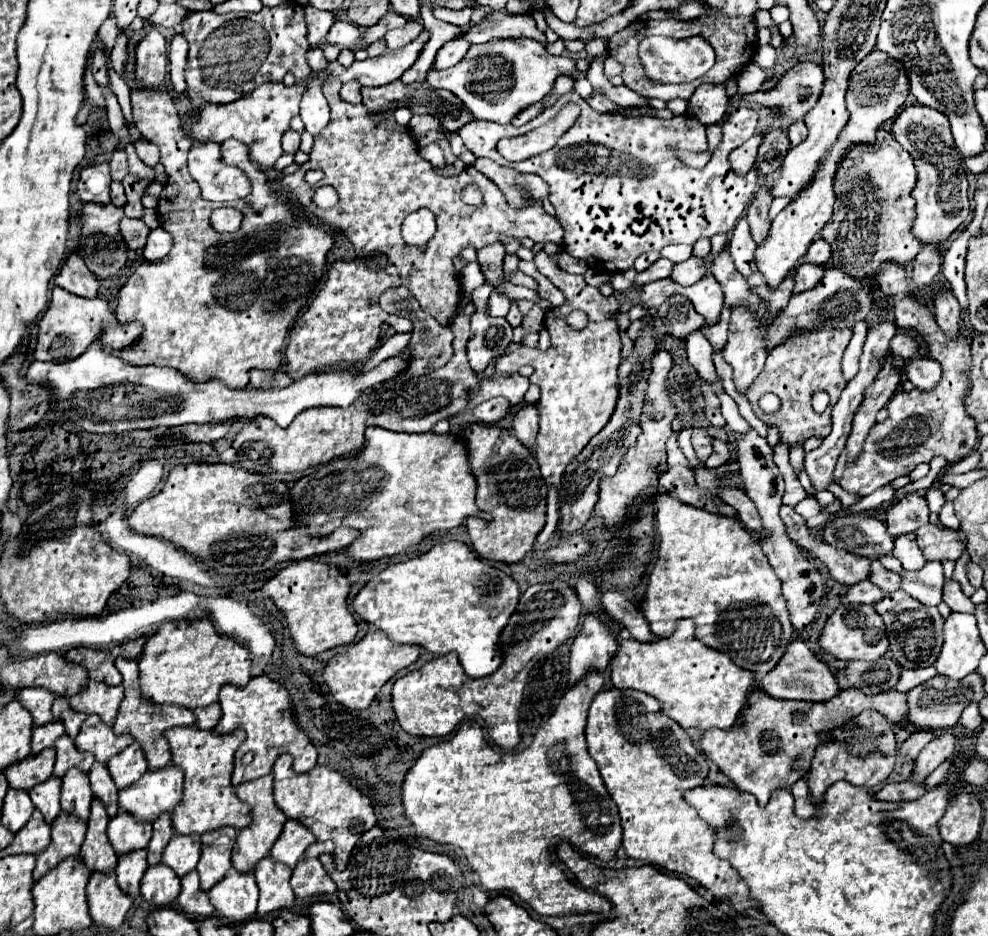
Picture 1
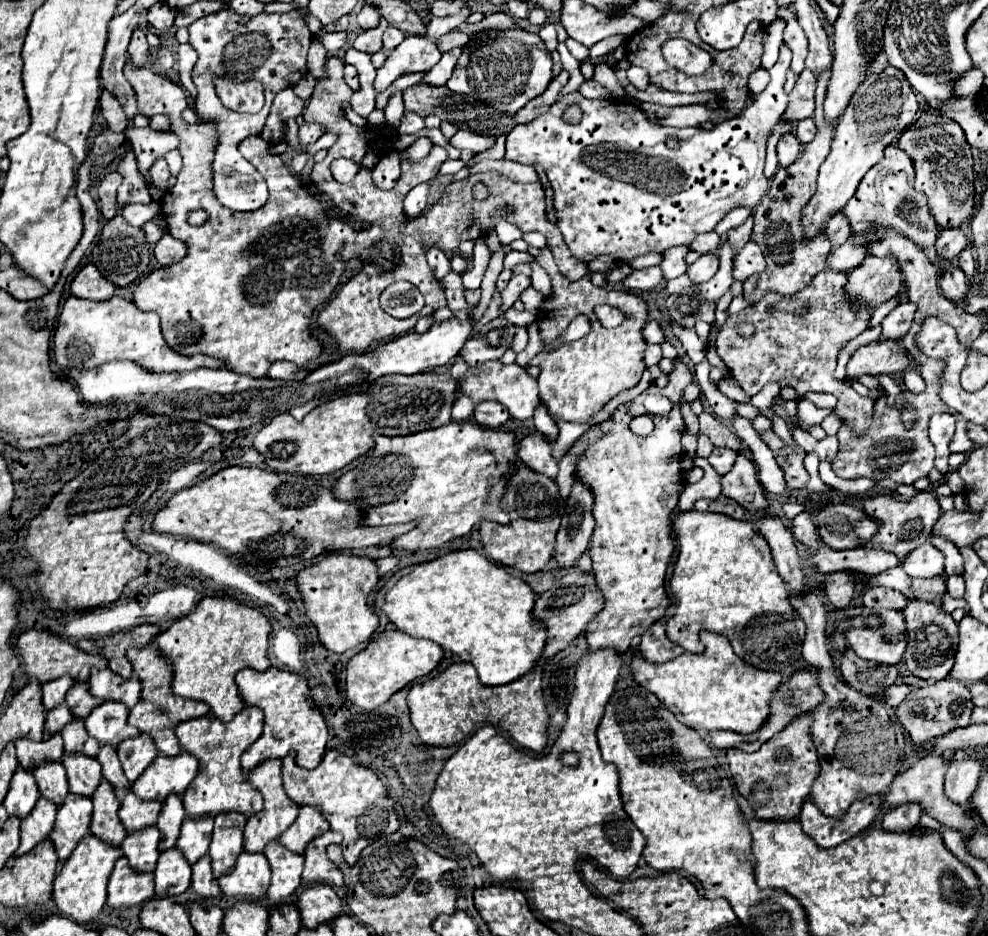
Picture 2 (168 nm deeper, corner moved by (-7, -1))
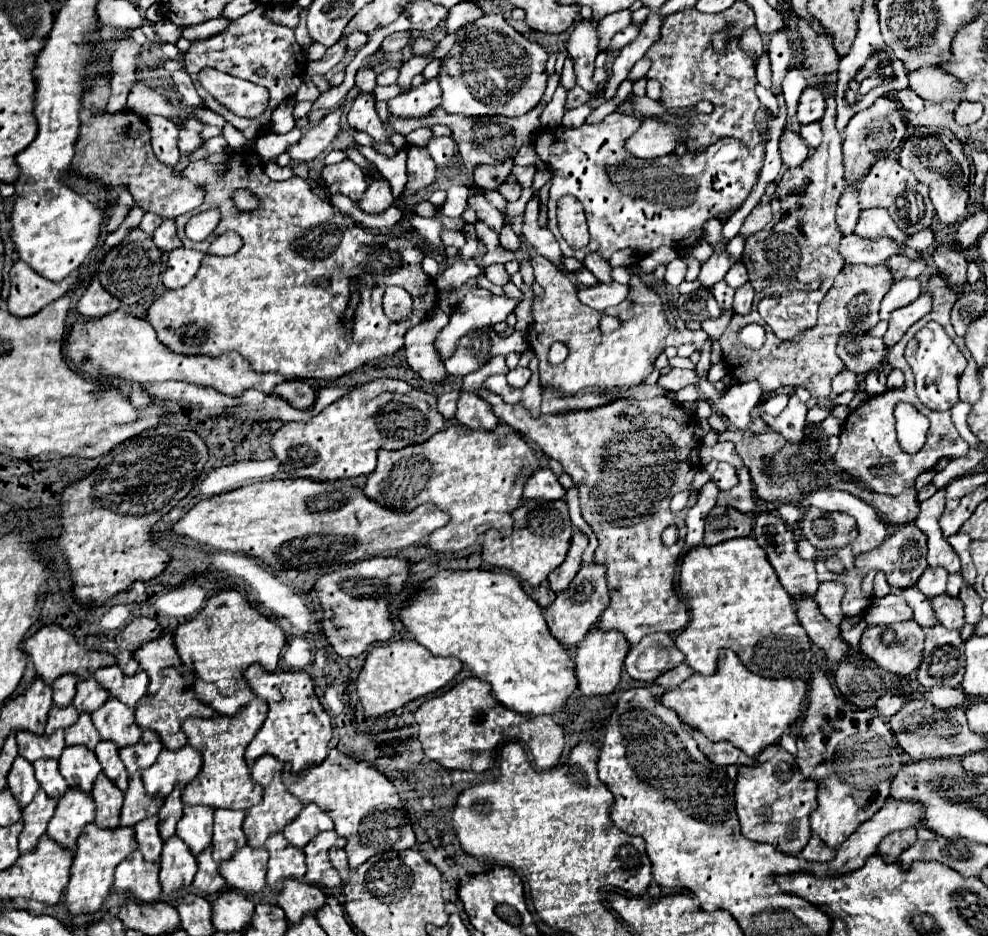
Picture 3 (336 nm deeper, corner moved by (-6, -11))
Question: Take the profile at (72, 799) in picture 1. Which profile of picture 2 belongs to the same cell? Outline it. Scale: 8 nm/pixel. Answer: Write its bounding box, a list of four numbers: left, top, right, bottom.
[62,754,102,798]

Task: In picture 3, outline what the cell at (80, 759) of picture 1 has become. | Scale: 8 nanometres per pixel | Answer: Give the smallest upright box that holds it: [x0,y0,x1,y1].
[65,712,99,748]

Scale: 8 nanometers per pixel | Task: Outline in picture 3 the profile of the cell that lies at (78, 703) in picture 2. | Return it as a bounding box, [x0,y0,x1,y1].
[73,678,109,712]

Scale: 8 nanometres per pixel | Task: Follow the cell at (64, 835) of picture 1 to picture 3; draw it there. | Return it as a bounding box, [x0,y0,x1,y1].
[47,788,95,850]

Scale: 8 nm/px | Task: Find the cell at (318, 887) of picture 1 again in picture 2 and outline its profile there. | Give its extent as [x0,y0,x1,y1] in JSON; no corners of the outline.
[304,834,342,886]

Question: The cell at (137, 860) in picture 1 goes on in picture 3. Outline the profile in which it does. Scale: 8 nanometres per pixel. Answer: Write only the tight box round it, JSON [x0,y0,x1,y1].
[135,816,163,862]

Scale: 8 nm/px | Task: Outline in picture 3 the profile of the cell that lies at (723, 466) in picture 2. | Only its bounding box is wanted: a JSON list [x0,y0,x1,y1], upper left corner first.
[713,462,739,490]

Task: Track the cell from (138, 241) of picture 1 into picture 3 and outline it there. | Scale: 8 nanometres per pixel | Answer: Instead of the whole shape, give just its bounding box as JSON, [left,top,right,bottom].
[153,220,181,252]

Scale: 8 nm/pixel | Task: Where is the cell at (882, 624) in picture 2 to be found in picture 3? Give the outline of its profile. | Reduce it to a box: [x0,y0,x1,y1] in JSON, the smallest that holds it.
[861,620,923,676]

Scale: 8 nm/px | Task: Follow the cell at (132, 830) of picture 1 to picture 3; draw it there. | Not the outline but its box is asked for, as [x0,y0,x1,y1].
[121,772,163,826]

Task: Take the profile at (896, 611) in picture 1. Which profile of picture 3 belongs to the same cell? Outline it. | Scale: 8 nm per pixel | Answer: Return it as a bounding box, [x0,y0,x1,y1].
[917,624,965,688]

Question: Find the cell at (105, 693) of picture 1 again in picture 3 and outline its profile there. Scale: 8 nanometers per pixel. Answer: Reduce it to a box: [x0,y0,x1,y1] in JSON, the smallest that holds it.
[95,664,149,706]

